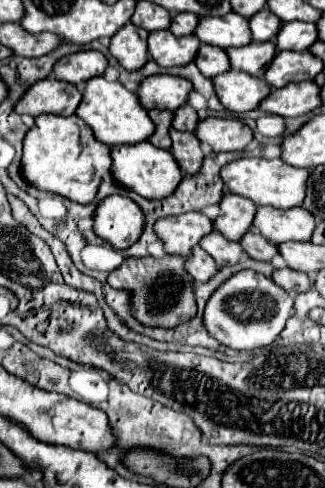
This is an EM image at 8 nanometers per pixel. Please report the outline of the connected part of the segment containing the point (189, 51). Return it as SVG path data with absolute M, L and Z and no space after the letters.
M161 29L157 33L149 33L149 55L151 59L161 67L173 67L173 65L185 65L195 59L195 53L201 45L195 35L189 37L173 37L167 29Z

